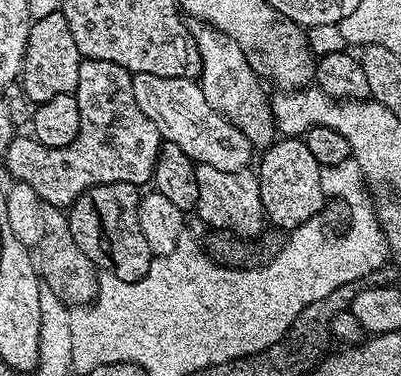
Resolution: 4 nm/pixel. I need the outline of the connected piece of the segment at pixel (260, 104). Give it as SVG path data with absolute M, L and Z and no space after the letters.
M196 23L190 29L196 40L198 55L202 55L202 71L198 84L202 95L206 95L206 103L214 107L214 111L227 119L234 128L242 131L252 144L253 150L263 151L277 140L278 130L272 114L272 102L269 94L264 94L261 78L254 72L248 57L239 49L225 33L218 33L210 25Z

